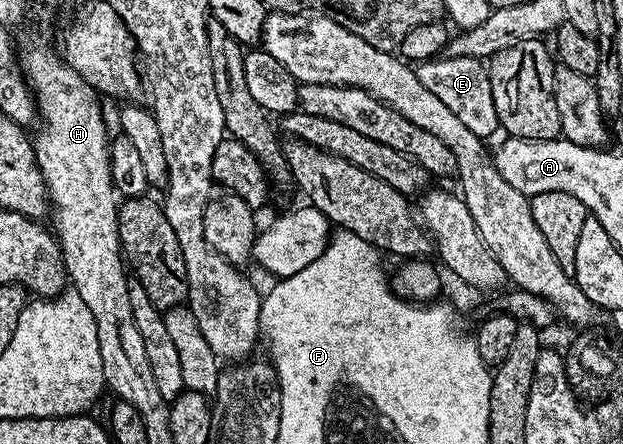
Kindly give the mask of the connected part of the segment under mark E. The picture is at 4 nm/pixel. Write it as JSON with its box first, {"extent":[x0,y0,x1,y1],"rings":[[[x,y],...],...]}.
{"extent":[417,56,500,140],"rings":[[[446,56],[436,57],[434,60],[418,63],[417,73],[421,84],[441,100],[441,104],[446,104],[453,111],[453,116],[484,140],[494,130],[500,129],[497,108],[493,104],[493,92],[491,91],[491,75],[488,67],[477,58],[448,58]]]}

